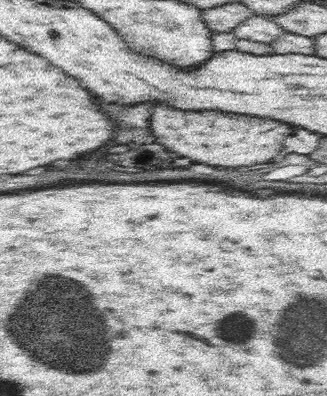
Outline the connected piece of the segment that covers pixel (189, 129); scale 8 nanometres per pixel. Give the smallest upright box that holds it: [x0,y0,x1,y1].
[150,105,292,167]

